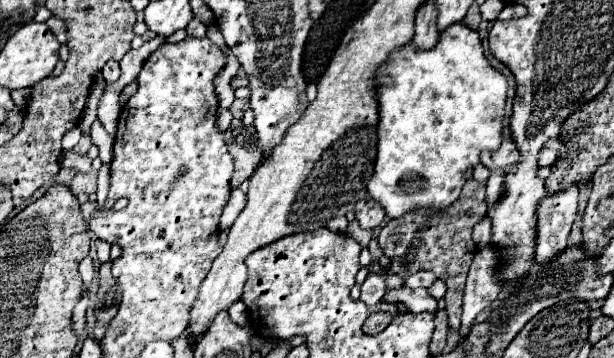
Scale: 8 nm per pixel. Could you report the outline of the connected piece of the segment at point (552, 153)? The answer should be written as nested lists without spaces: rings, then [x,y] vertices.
[[[558,140],[556,144],[548,144],[546,150],[542,150],[542,154],[540,154],[540,166],[550,166],[550,164],[554,164],[554,162],[560,158],[562,148],[564,148],[564,142],[562,142],[562,140]]]

